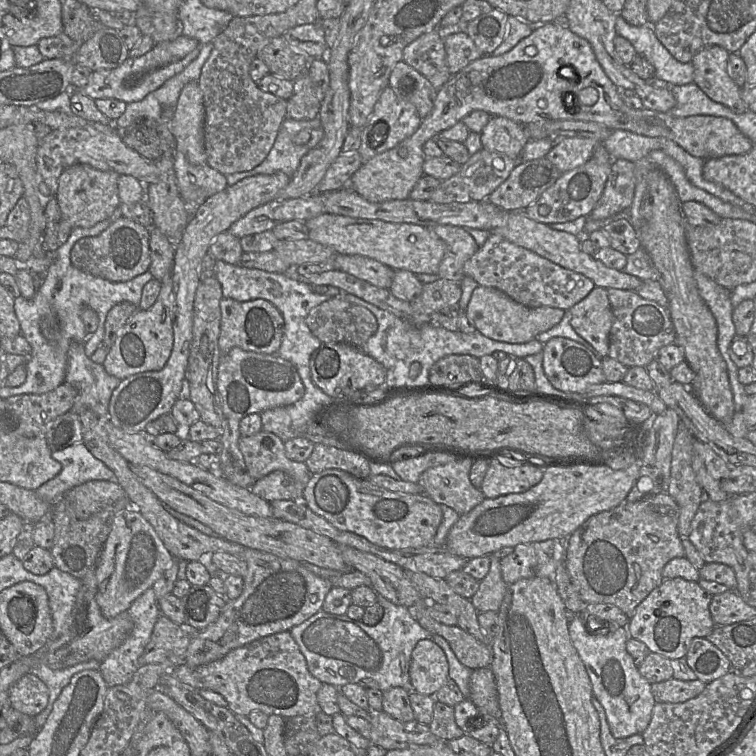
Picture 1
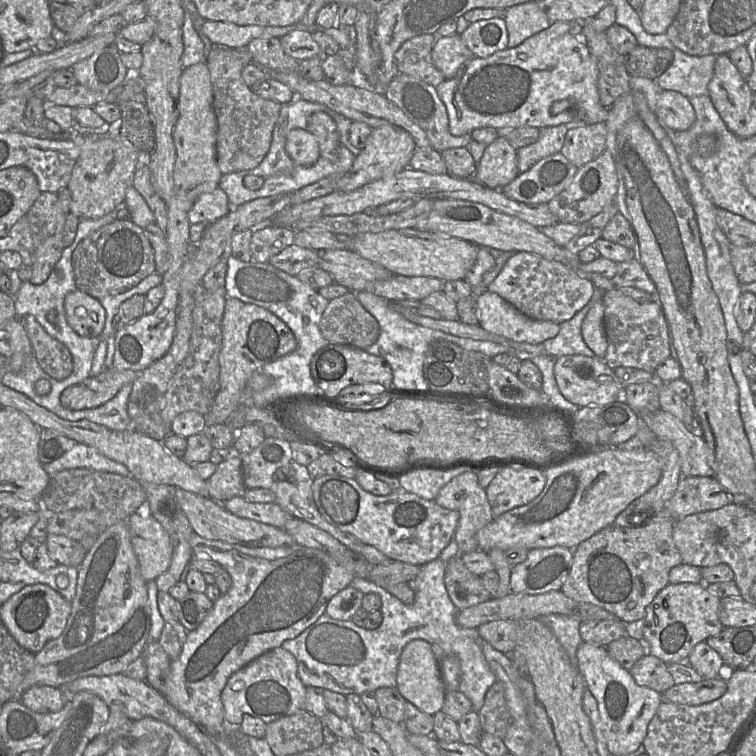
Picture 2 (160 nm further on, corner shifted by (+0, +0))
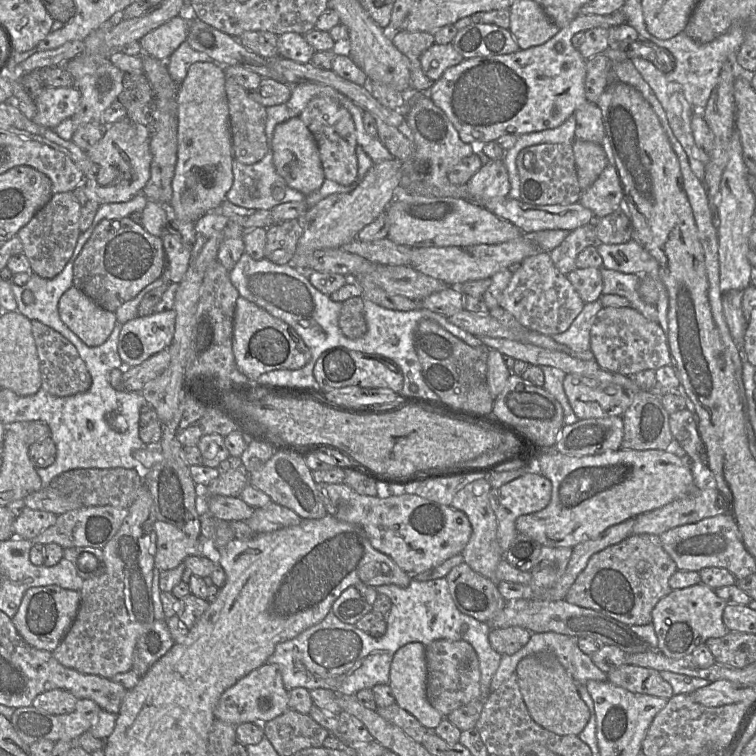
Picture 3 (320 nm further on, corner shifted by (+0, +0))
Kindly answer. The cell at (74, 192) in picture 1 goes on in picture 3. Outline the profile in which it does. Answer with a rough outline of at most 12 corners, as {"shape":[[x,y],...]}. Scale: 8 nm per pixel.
{"shape":[[127,115],[86,151],[99,205],[131,200],[151,174],[147,128]]}

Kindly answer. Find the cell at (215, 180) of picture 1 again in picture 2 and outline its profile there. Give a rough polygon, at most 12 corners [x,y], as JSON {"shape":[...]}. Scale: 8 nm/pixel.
{"shape":[[217,187],[201,194],[188,213],[190,224],[212,223],[230,212]]}

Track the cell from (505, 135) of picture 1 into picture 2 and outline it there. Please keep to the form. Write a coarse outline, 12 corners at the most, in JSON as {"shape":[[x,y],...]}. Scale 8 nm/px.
{"shape":[[501,132],[473,179],[501,190],[518,174],[517,149]]}

